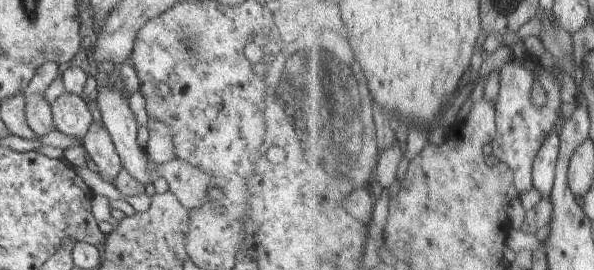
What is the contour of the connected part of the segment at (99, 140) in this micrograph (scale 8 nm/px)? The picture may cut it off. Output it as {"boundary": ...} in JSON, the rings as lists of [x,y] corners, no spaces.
{"boundary":[[[93,121],[83,139],[83,145],[97,164],[97,173],[102,179],[110,183],[115,181],[122,169],[122,161],[104,124]]]}

